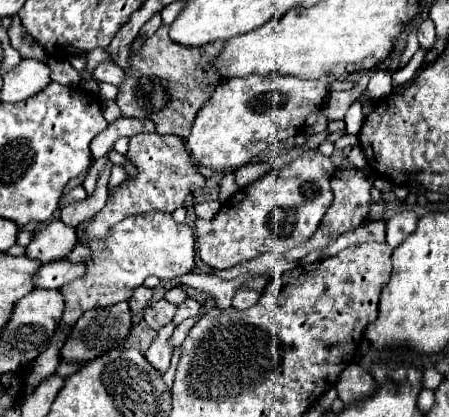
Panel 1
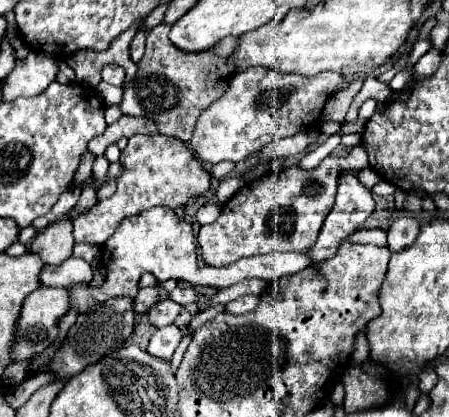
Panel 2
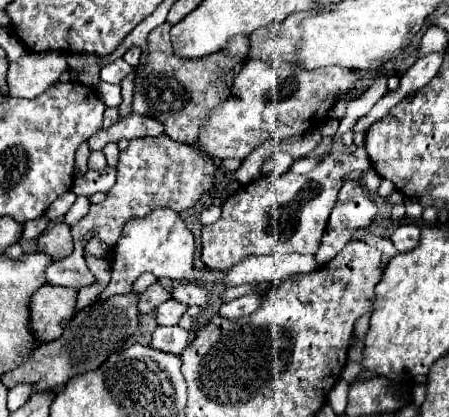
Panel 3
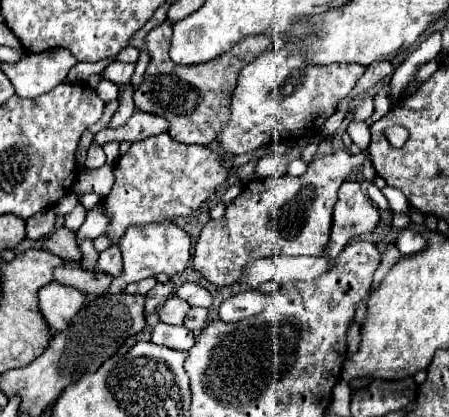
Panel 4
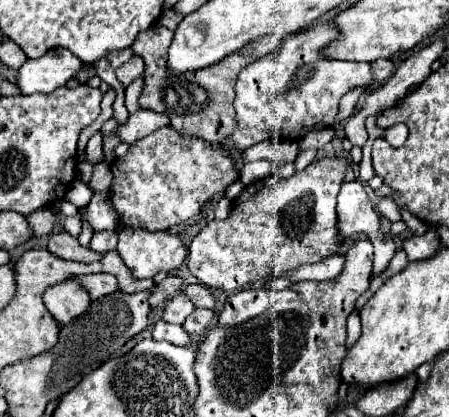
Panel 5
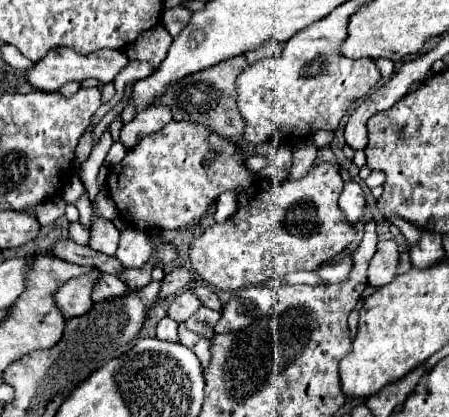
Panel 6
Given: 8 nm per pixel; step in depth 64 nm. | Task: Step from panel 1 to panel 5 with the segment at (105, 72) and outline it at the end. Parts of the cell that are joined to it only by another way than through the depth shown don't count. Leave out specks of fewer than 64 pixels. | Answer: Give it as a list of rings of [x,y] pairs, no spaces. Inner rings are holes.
[[[134,56],[130,62],[122,64],[120,68],[116,68],[116,78],[128,86],[132,80],[136,80],[138,76],[144,74],[144,60],[140,56]]]

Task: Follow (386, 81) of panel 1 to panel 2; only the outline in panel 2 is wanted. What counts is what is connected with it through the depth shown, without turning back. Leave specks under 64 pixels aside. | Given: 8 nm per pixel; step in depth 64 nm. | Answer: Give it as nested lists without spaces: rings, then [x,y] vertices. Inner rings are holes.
[[[368,76],[366,82],[364,82],[364,86],[362,86],[362,90],[358,92],[358,96],[356,96],[356,98],[352,100],[352,104],[350,104],[350,110],[348,110],[348,114],[346,114],[346,122],[348,122],[348,124],[356,122],[358,110],[360,110],[360,106],[362,106],[368,98],[374,98],[376,102],[386,102],[390,94],[392,94],[392,88],[390,88],[388,84],[380,82],[378,76]]]

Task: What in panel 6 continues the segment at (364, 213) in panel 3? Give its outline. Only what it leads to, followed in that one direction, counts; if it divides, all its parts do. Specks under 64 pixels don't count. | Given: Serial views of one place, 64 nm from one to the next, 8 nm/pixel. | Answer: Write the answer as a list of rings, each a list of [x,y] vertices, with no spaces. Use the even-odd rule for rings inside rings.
[[[346,182],[344,184],[344,190],[340,194],[340,200],[338,200],[338,206],[340,210],[344,212],[344,216],[348,218],[348,222],[352,226],[358,226],[360,222],[366,222],[364,220],[364,212],[366,212],[366,196],[364,196],[364,190],[358,182]]]

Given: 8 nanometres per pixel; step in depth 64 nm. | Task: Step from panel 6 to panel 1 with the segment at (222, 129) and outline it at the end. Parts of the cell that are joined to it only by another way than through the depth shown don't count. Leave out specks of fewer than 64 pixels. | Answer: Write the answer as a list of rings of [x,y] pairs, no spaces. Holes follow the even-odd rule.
[[[160,26],[150,38],[144,40],[138,52],[132,52],[128,62],[130,68],[124,70],[124,80],[118,86],[116,104],[122,116],[148,118],[156,124],[158,134],[176,134],[188,138],[196,112],[212,96],[216,86],[224,80],[216,76],[210,68],[212,58],[220,52],[224,42],[212,42],[198,48],[186,48],[170,40],[168,26]]]

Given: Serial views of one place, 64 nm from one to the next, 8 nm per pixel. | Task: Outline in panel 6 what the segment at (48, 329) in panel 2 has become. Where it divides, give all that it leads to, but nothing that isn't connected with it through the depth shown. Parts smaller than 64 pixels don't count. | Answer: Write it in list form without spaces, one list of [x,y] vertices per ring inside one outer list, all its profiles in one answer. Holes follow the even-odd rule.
[[[94,270],[80,278],[72,278],[52,294],[56,308],[64,314],[66,320],[70,320],[74,316],[82,316],[84,312],[90,310],[90,306],[92,306],[90,292],[96,282],[96,276],[100,276],[100,270]]]

